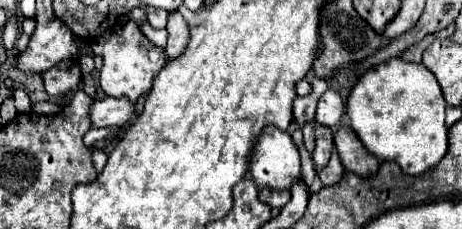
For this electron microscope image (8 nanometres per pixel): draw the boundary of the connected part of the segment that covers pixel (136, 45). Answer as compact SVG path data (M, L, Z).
M129 19L117 33L105 33L99 35L91 43L91 51L95 55L103 57L103 67L101 67L101 89L109 97L127 97L131 103L137 103L141 95L149 95L153 87L153 79L157 73L163 69L167 63L167 55L163 47L153 45L137 27L133 19Z

